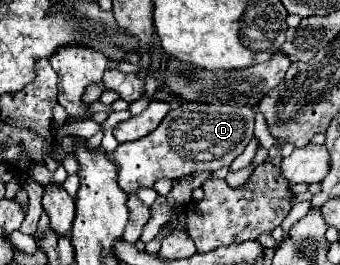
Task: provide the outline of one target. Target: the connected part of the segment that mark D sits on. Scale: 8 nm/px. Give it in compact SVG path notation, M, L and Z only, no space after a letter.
M177 103L161 125L143 139L121 143L109 157L119 165L119 185L125 193L153 187L157 179L181 179L201 171L217 171L243 153L254 137L255 113L237 105Z

